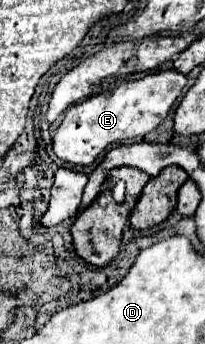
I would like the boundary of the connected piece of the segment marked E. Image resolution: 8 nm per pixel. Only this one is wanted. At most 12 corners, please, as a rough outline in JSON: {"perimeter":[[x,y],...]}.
{"perimeter":[[187,77],[125,81],[65,111],[53,151],[91,165],[163,123]]}

